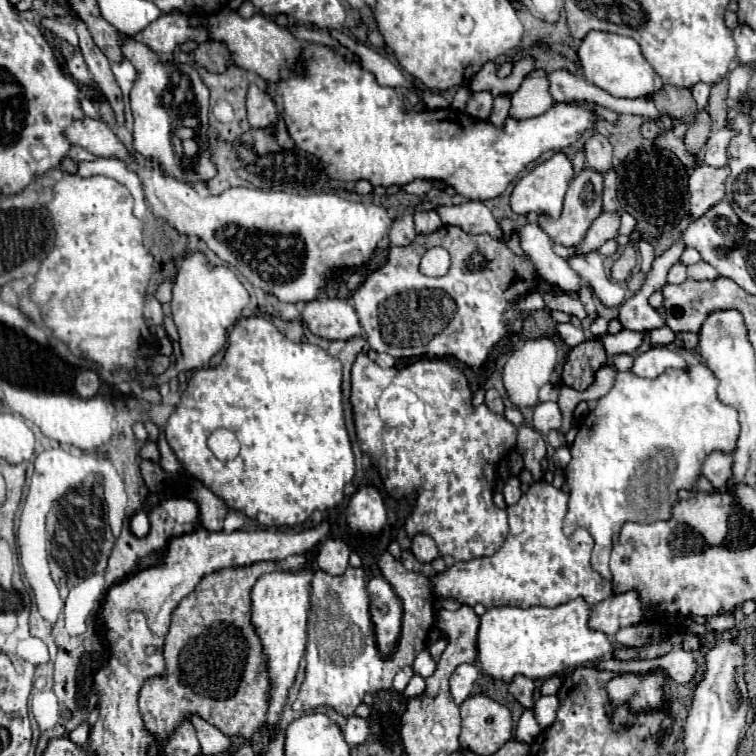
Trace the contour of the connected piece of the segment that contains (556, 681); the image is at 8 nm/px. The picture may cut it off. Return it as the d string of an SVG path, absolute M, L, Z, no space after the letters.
M559 676L550 677L545 679L540 692L542 695L556 694L562 685L562 679Z

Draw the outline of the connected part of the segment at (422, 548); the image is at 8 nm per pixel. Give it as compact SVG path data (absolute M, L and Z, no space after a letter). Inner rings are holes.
M420 533L420 535L412 537L412 553L414 553L414 557L418 561L430 563L430 561L434 561L438 557L438 547L434 545L432 537Z

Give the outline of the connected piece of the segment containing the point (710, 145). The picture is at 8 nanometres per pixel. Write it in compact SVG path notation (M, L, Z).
M726 125L726 129L712 133L702 151L702 161L710 167L724 167L726 165L726 145L732 135L734 131L730 129L730 125Z

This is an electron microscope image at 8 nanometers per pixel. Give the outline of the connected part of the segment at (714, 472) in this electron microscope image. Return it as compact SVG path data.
M712 451L702 465L702 475L716 487L722 489L726 487L726 483L732 477L732 465L734 465L734 457L732 453L724 453L724 451Z

